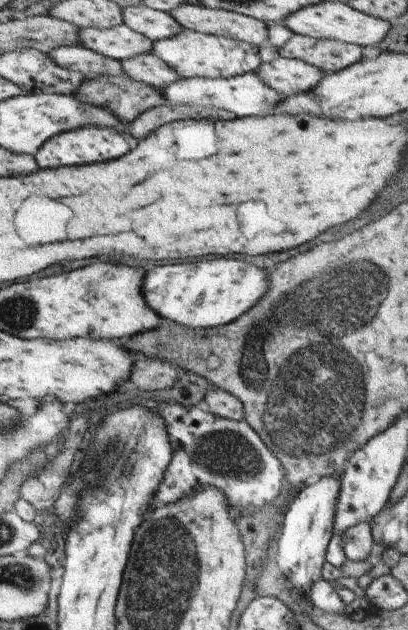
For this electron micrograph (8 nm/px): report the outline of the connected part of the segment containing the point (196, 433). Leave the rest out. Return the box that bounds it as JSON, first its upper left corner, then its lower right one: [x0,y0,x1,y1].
[151,400,287,515]

